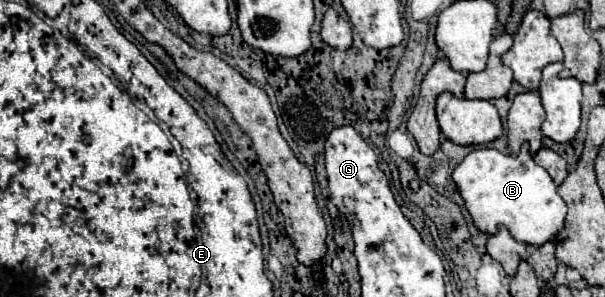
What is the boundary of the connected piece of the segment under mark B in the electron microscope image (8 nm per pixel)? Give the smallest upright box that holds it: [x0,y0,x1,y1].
[452,148,568,246]

